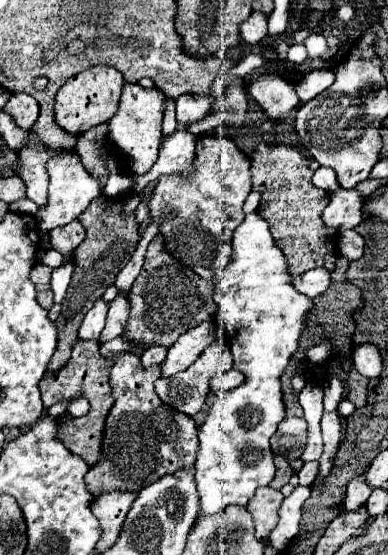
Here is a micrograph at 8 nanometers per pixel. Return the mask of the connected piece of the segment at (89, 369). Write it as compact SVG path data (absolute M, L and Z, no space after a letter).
M78 340L74 350L72 350L72 358L68 360L68 364L60 372L56 372L54 378L42 378L40 380L42 402L46 408L56 404L58 400L72 400L78 394L90 402L90 412L86 414L86 418L90 420L90 440L62 440L66 444L66 448L70 452L78 454L80 458L84 458L88 462L88 466L92 466L100 460L100 442L102 442L104 418L114 404L114 400L110 396L110 384L108 384L108 368L111 365L111 360L100 356L100 344L96 340Z

